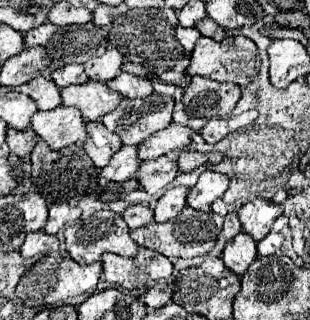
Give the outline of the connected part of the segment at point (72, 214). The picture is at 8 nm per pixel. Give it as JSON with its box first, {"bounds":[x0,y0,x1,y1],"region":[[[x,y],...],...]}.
{"bounds":[43,202,81,234],"region":[[[63,202],[63,204],[51,204],[49,206],[49,220],[47,220],[47,226],[43,230],[47,234],[57,234],[67,224],[79,220],[79,216],[81,216],[81,210],[77,206],[69,206],[67,202]]]}

